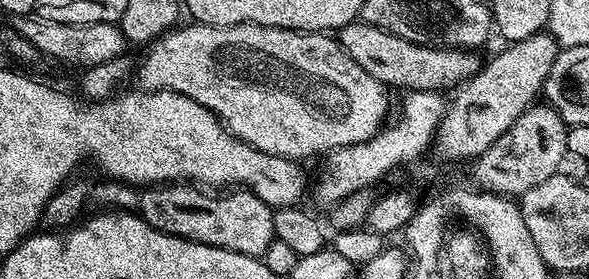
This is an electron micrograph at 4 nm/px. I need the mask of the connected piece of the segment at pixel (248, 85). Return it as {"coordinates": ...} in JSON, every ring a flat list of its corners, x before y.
{"coordinates":[[190,24,185,26,184,29,176,27,164,33,162,37,158,38,146,50,148,53,144,55,143,62,140,60,137,65,137,78,139,77,140,83,143,84,140,86,147,91,152,89,173,91,174,93,185,95,197,103,201,103,201,107,205,107,211,114,217,117,219,122,238,141,243,141,246,145,253,146,257,151,268,153,274,157,287,157,291,161,302,162,304,160,303,157,311,157,314,153,326,155,332,149,344,149,350,145,365,143,366,140,377,135,388,120,388,86,382,85,377,79,373,79,373,75,369,75,369,71,357,67,357,63,353,63,353,59,349,59,349,55,339,45,338,40,334,36,327,33,298,33,296,29,278,29,277,27,265,27,264,25]]}

